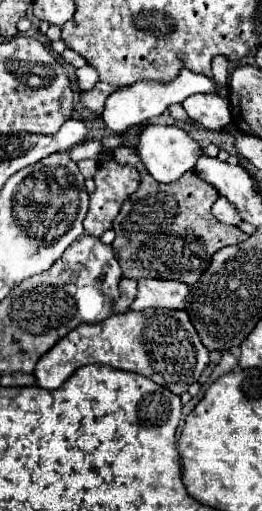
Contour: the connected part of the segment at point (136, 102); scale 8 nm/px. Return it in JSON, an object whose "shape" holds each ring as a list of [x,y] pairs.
{"shape":[[[183,68],[181,74],[179,74],[173,82],[169,82],[169,84],[165,84],[165,86],[161,86],[159,82],[137,82],[137,84],[133,84],[133,86],[127,88],[127,90],[117,90],[115,94],[111,94],[111,96],[107,98],[103,118],[105,118],[107,128],[109,128],[111,132],[115,132],[115,134],[121,136],[121,134],[125,134],[129,128],[139,126],[139,124],[143,124],[143,122],[147,122],[147,120],[163,114],[169,104],[183,102],[187,96],[197,94],[197,92],[203,92],[203,94],[205,94],[205,92],[215,92],[215,94],[221,94],[223,98],[227,98],[227,94],[229,94],[227,86],[217,88],[211,78],[207,78],[207,76],[203,76],[203,74],[193,74],[191,70],[185,70],[185,68]]]}

